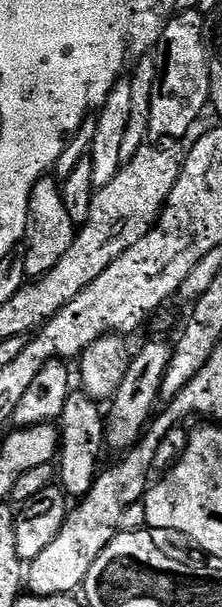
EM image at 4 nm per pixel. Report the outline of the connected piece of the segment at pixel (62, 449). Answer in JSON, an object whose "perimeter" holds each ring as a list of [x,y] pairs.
{"perimeter":[[[73,391],[60,415],[59,451],[57,454],[57,481],[64,493],[71,499],[82,499],[94,485],[101,472],[99,456],[105,453],[105,413],[100,402],[94,401],[88,393]]]}

